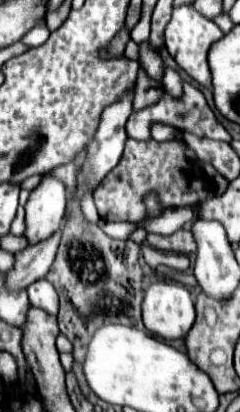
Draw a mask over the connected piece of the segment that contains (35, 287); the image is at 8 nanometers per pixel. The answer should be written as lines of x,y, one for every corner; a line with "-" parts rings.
37,280
31,286
27,286
29,302
37,308
43,308
49,314
57,314
59,310
59,298
55,288
47,280

